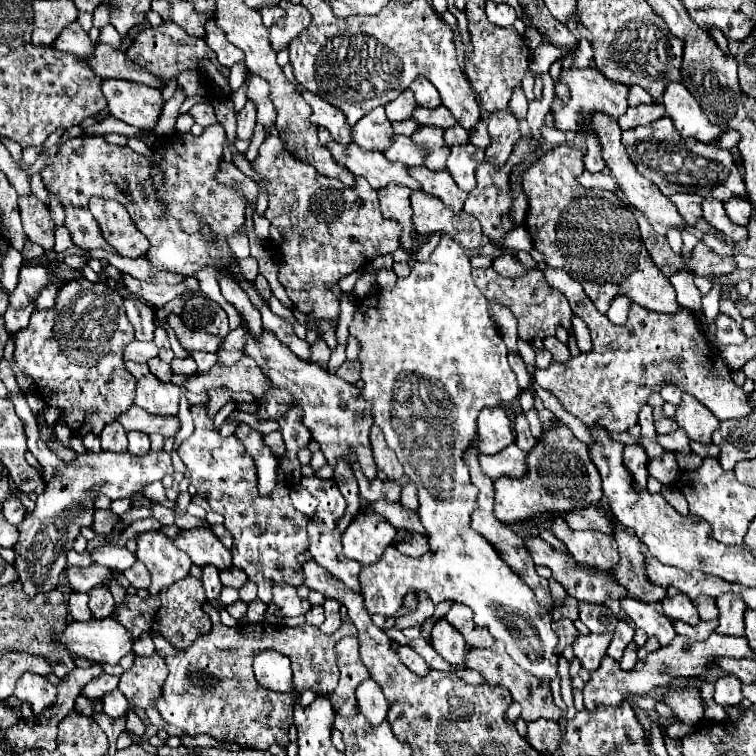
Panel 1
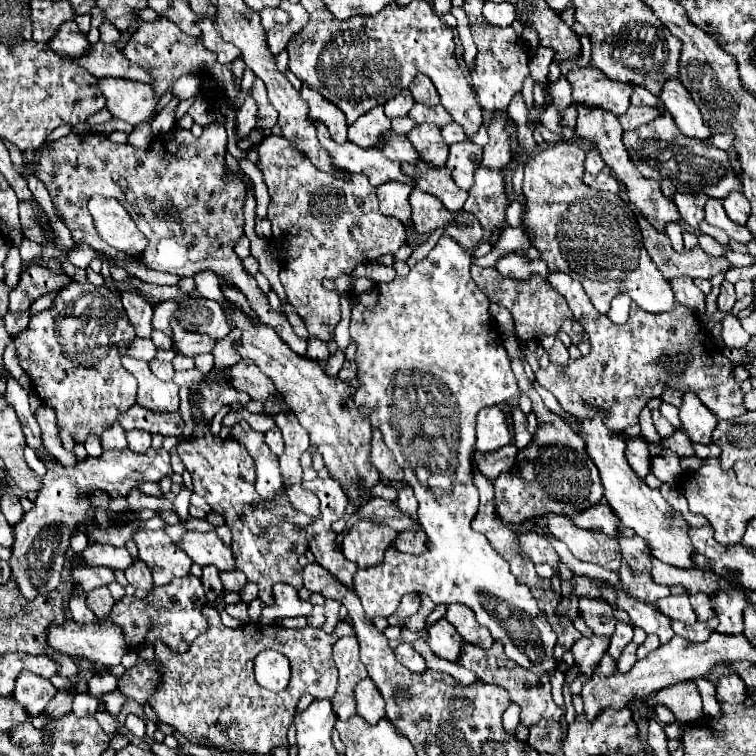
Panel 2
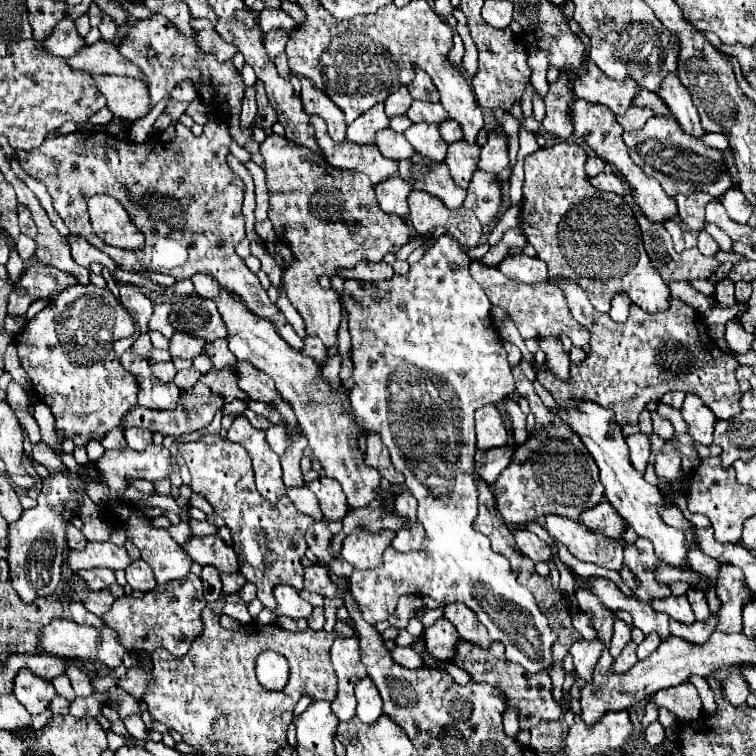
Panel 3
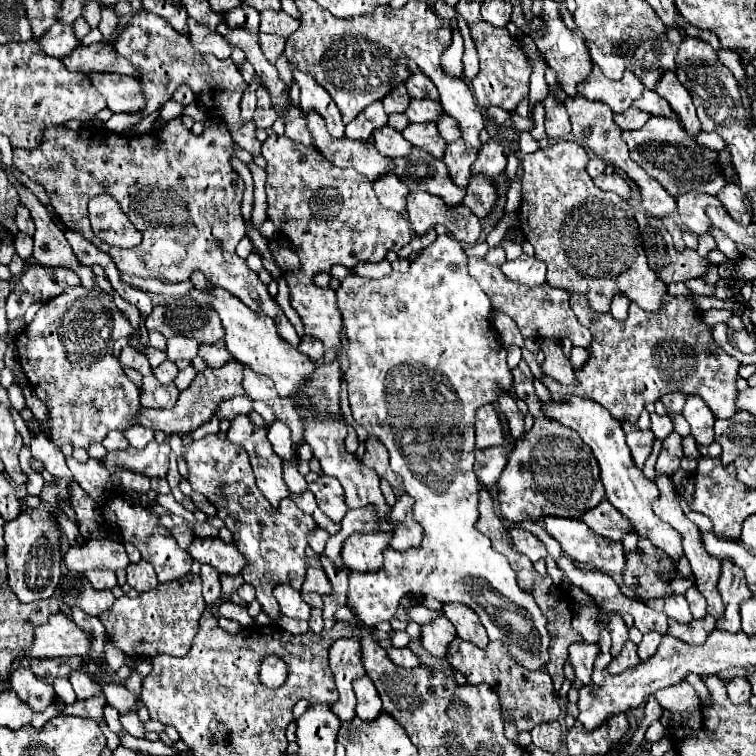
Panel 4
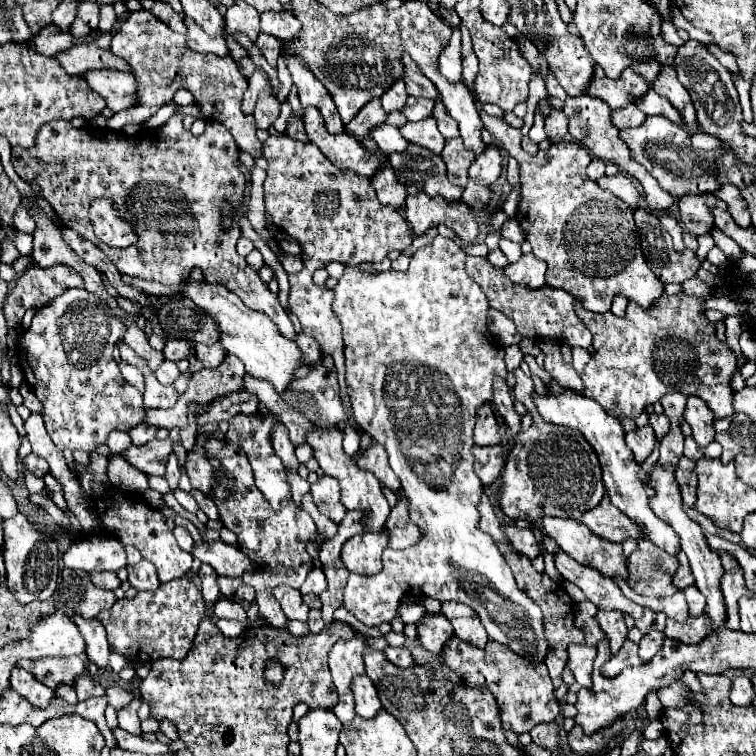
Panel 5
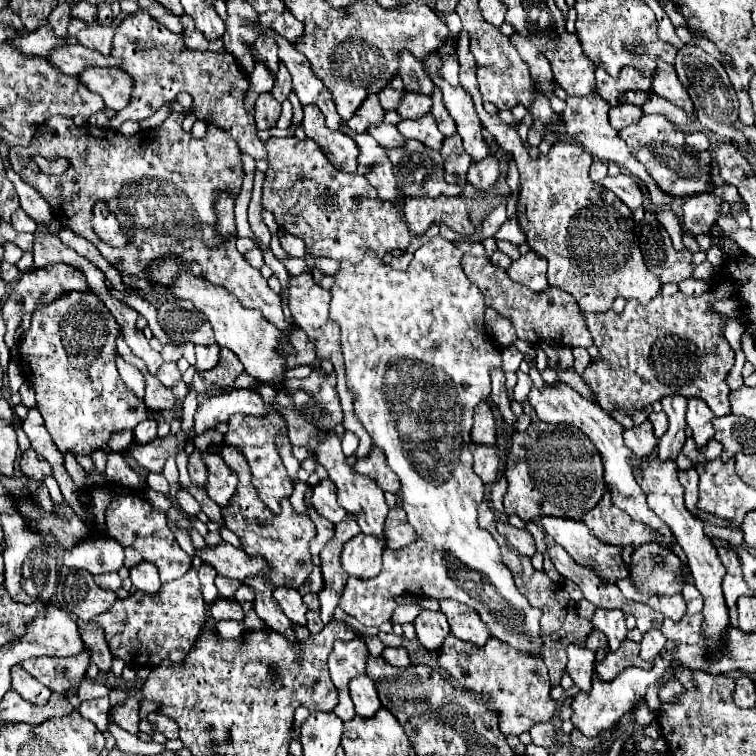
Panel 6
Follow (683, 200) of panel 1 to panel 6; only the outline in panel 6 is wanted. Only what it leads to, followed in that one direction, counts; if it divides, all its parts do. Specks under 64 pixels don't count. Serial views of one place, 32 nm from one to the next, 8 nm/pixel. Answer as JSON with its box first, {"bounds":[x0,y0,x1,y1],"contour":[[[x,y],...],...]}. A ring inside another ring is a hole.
{"bounds":[682,192,730,236],"contour":[[[714,192],[696,194],[684,200],[682,222],[688,228],[688,232],[692,232],[694,236],[708,234],[710,226],[714,224],[714,216],[718,216],[718,212],[728,214],[730,206],[724,200],[720,200],[718,196],[714,196]]]}

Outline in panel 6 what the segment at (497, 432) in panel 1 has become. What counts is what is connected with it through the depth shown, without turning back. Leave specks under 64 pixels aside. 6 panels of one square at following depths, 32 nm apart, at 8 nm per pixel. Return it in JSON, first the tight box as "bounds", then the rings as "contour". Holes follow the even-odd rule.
{"bounds":[472,404,496,444],"contour":[[[480,404],[478,412],[474,414],[474,428],[472,428],[472,442],[474,444],[496,444],[496,420],[492,406]]]}

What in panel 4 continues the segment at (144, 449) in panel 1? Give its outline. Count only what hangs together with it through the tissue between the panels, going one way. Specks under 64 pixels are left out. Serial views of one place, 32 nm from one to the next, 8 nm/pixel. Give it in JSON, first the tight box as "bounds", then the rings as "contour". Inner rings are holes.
{"bounds":[124,426,154,448],"contour":[[[132,426],[132,428],[128,428],[124,434],[126,434],[130,446],[134,446],[134,448],[144,448],[148,442],[154,440],[154,430],[150,430],[150,428]]]}

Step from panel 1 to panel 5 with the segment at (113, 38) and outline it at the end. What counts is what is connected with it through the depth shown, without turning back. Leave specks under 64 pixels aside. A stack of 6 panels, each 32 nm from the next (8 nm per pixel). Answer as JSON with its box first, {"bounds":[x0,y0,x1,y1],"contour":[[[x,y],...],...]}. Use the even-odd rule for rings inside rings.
{"bounds":[98,6,118,32],"contour":[[[102,6],[102,10],[100,10],[100,26],[98,28],[102,32],[110,32],[116,22],[118,22],[118,16],[116,16],[114,8],[112,6]]]}

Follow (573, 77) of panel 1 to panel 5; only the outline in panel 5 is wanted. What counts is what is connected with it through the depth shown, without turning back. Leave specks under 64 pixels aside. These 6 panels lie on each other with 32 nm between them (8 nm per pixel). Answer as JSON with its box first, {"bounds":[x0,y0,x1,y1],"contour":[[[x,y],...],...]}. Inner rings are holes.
{"bounds":[586,66,650,110],"contour":[[[596,66],[594,68],[594,76],[590,82],[590,88],[586,90],[586,96],[592,98],[600,98],[604,100],[612,110],[616,108],[626,108],[628,104],[632,104],[636,98],[640,98],[650,86],[646,84],[646,80],[642,80],[642,76],[634,74],[634,70],[626,68],[626,72],[622,72],[622,76],[618,80],[610,80],[608,76],[604,76],[604,72]]]}

